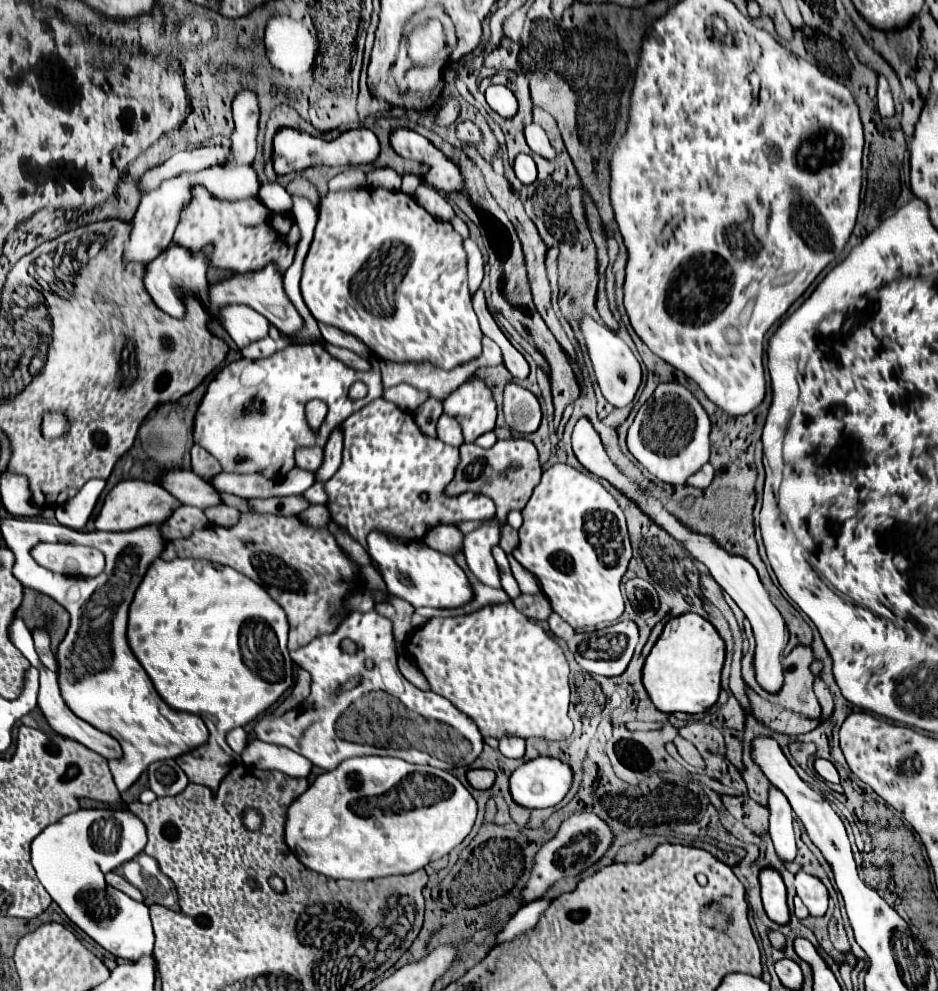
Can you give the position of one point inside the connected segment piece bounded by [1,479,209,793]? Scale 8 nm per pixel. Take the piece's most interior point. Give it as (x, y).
(102, 683)

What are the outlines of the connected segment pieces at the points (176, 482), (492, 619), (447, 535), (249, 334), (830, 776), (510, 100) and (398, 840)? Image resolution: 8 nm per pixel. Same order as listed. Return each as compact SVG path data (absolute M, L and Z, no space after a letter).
M181 469L165 471L161 477L161 485L185 505L207 509L223 503L219 493L207 481L197 477L193 471L181 471Z
M513 603L491 605L465 617L427 619L403 643L405 653L425 675L433 693L449 699L459 711L475 721L483 737L541 737L547 741L563 741L571 737L573 723L567 715L569 709L569 665L563 649L545 633L545 629L519 613Z
M435 527L423 537L425 545L431 549L437 549L439 553L445 553L449 557L455 557L461 549L461 529L459 527Z
M245 305L221 307L217 313L217 321L221 323L221 327L225 327L239 349L267 337L269 331L269 321Z
M815 759L813 763L815 771L825 779L825 781L831 781L831 783L839 783L839 775L837 775L837 769L833 767L831 761L827 759Z
M491 85L485 91L485 97L487 97L489 107L493 111L497 111L501 117L505 117L505 119L515 117L515 113L517 113L517 99L515 99L515 95L507 87Z
M351 757L333 771L321 773L287 809L285 841L297 859L331 879L375 879L409 875L427 863L441 859L471 831L477 803L471 793L447 771L413 765L397 757Z

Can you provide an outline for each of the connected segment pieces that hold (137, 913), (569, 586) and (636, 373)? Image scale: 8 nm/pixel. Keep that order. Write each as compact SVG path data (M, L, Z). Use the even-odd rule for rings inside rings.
M80 808L65 815L59 823L45 827L31 843L31 863L51 899L95 943L111 955L129 961L139 961L139 957L151 955L153 951L149 909L145 903L133 901L125 893L109 887L103 875L139 855L147 841L145 825L128 808L111 812L106 812L106 808ZM110 817L120 825L121 831L107 831Z
M555 463L545 469L541 483L533 489L531 499L521 511L523 525L519 527L519 545L513 557L537 577L541 591L545 593L551 611L557 613L577 631L589 631L601 625L615 623L625 609L621 593L621 577L627 571L631 559L631 543L625 525L625 515L615 497L599 483L597 477L581 473L565 463Z
M583 317L581 321L583 335L587 339L589 355L593 361L593 371L597 377L597 383L601 387L603 397L613 405L613 407L625 407L633 401L639 385L641 385L641 365L627 347L625 341L621 341L609 327L595 323L591 317Z

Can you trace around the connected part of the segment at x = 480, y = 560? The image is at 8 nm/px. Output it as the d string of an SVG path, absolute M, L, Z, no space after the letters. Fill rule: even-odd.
M489 519L485 525L475 529L465 537L463 553L467 561L467 569L475 575L477 581L483 581L483 585L501 587L499 585L499 569L495 565L495 559L491 557L491 547L499 545L499 525L497 519Z

